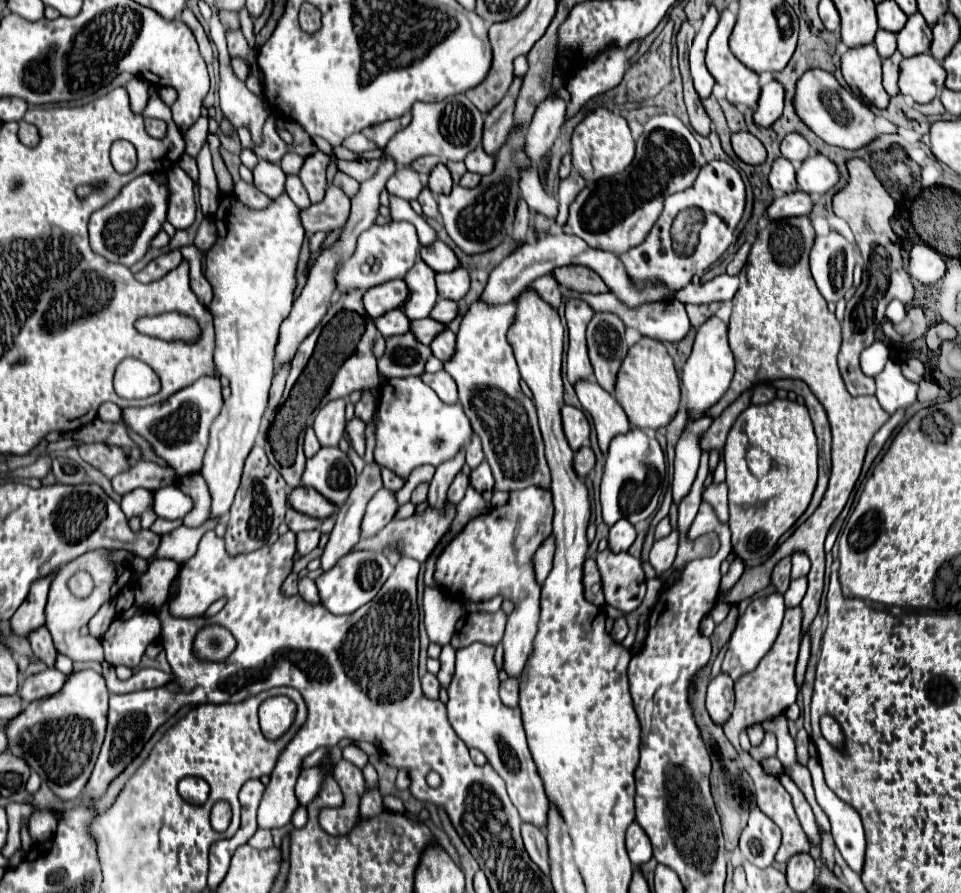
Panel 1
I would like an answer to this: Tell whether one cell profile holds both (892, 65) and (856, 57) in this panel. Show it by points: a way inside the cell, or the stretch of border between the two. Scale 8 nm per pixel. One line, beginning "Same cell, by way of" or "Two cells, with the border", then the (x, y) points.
Two cells, with the border (883, 59), (883, 84), (885, 90), (889, 93), (889, 96), (891, 98)

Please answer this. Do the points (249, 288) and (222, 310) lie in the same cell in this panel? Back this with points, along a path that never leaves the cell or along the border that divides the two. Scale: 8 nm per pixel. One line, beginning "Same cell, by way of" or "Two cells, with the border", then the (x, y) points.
Same cell, by way of (228, 303)

